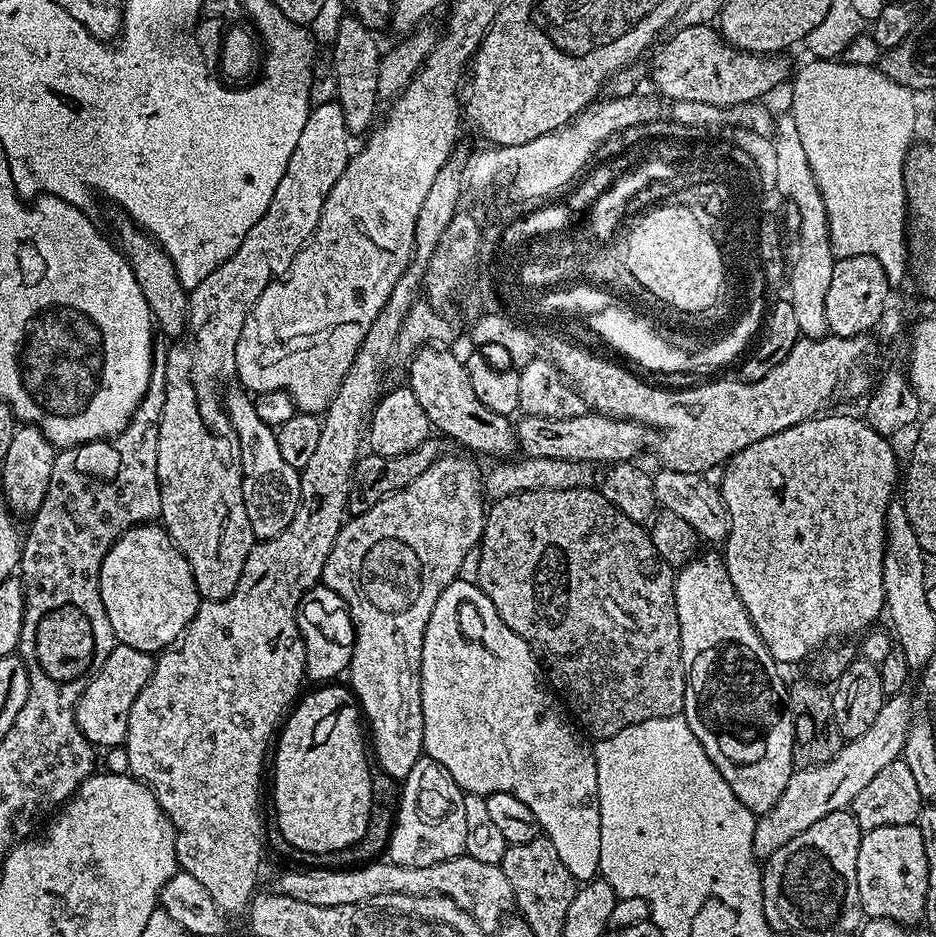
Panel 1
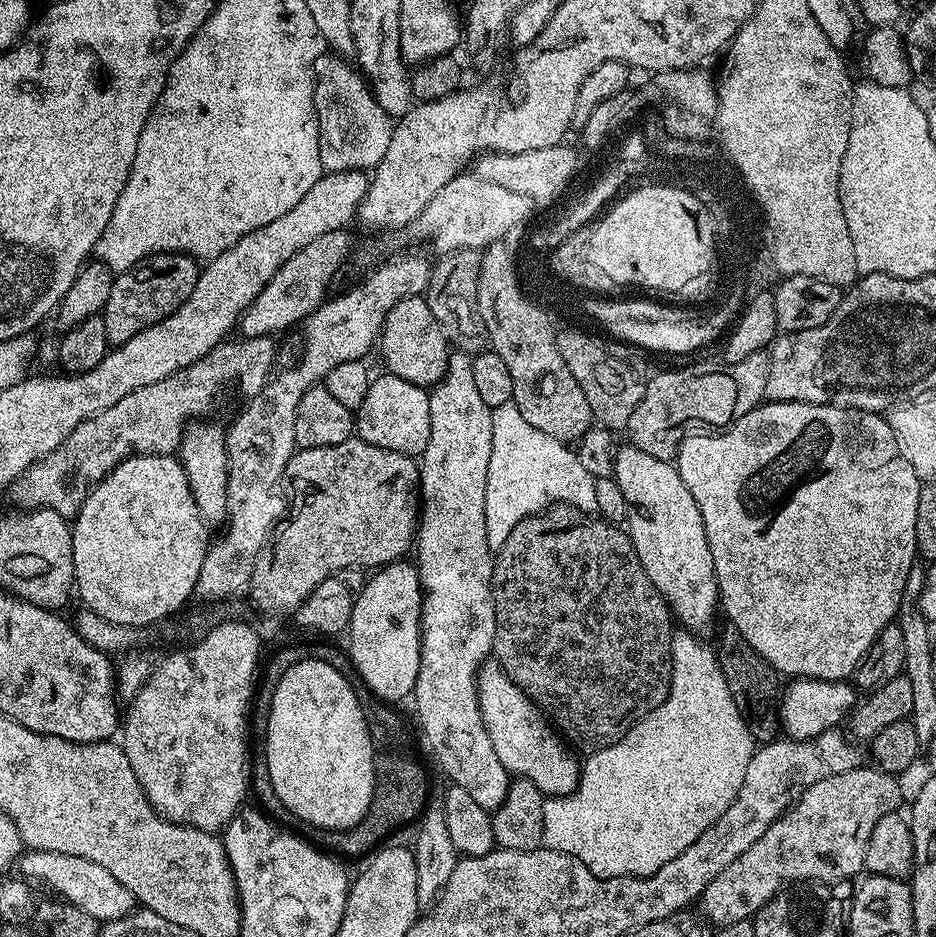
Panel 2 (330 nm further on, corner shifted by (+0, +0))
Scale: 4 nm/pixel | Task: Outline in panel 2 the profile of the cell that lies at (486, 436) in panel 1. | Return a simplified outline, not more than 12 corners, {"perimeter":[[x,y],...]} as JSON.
{"perimeter":[[423,295],[394,302],[378,352],[389,373],[431,389],[450,341]]}

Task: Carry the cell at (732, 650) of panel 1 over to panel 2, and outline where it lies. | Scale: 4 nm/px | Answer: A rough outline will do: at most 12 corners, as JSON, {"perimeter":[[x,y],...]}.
{"perimeter":[[631,442],[612,476],[660,596],[704,634],[720,591],[702,510],[672,460]]}

